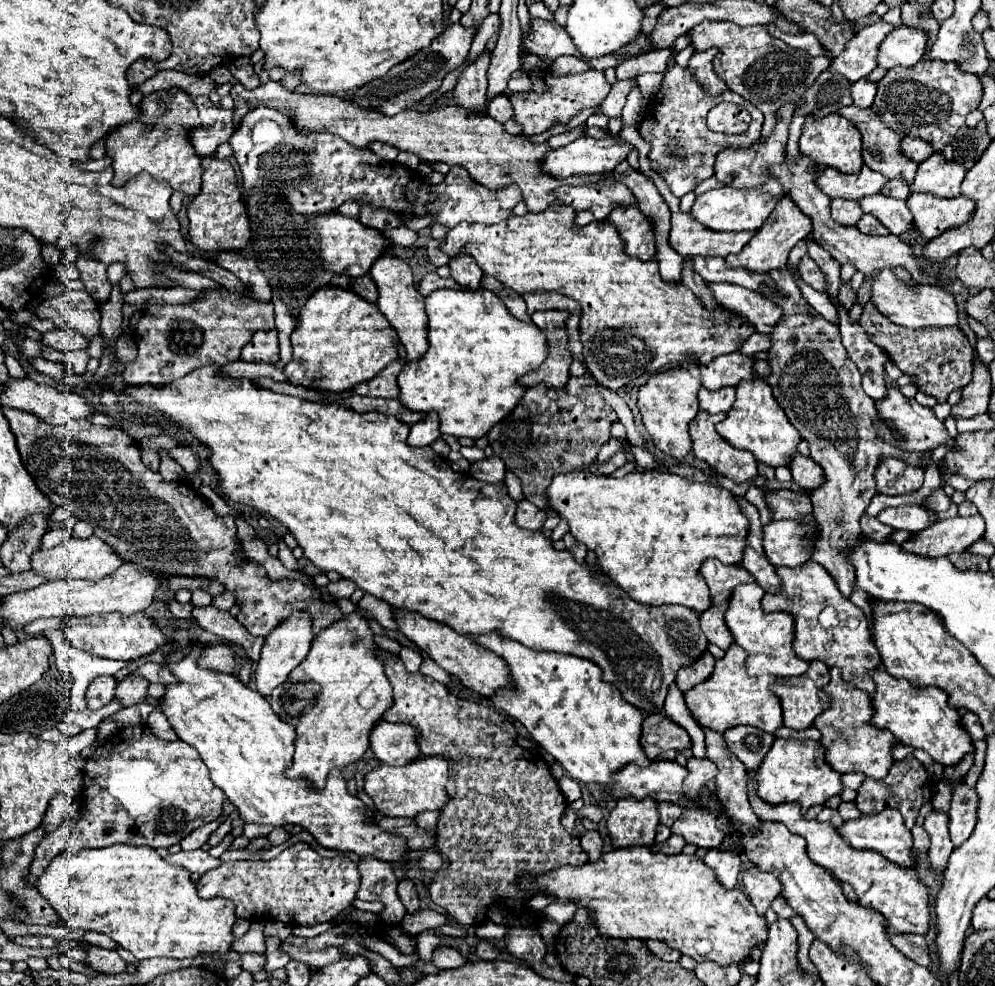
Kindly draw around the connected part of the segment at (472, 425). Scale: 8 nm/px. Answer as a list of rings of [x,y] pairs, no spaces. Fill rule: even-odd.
[[[435,290],[425,298],[425,306],[429,316],[429,350],[421,362],[407,364],[401,370],[397,378],[401,390],[399,400],[415,412],[439,412],[443,434],[477,440],[485,436],[497,420],[503,420],[503,416],[515,410],[515,404],[519,404],[525,392],[519,378],[543,364],[547,358],[547,338],[533,322],[513,318],[501,298],[489,290]]]

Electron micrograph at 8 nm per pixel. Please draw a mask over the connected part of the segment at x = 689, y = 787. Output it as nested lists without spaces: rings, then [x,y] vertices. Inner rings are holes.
[[[691,756],[689,762],[687,762],[687,770],[689,770],[689,776],[685,778],[683,788],[691,796],[695,796],[705,782],[709,782],[709,780],[713,780],[717,776],[715,764],[711,760],[707,760],[707,758],[695,758],[695,756]]]

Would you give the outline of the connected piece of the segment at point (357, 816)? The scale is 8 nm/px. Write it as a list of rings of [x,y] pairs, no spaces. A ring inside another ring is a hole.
[[[193,646],[193,650],[181,662],[167,664],[167,668],[171,668],[173,674],[181,678],[181,682],[167,686],[167,694],[163,696],[161,710],[165,712],[179,740],[197,748],[199,756],[203,758],[205,766],[211,772],[211,782],[227,794],[229,802],[235,804],[235,808],[239,810],[239,816],[245,822],[269,824],[269,826],[293,824],[311,832],[313,838],[323,848],[339,850],[339,852],[355,852],[357,856],[371,856],[371,858],[377,858],[389,864],[399,864],[399,866],[407,862],[405,858],[407,842],[401,840],[397,834],[385,832],[373,820],[373,814],[369,814],[367,806],[357,796],[349,794],[343,772],[339,768],[335,768],[329,774],[327,786],[323,790],[315,790],[315,786],[311,786],[305,778],[297,778],[297,780],[287,778],[285,770],[291,766],[291,758],[293,758],[295,728],[275,716],[267,698],[243,686],[235,676],[225,676],[219,672],[209,672],[199,668],[197,666],[199,654],[201,654],[201,648]]]

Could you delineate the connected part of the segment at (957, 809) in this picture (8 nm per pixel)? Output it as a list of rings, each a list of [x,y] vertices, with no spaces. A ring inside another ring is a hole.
[[[965,782],[955,786],[949,810],[949,832],[955,846],[963,844],[971,836],[977,822],[977,804],[979,796],[975,788],[969,788]]]

